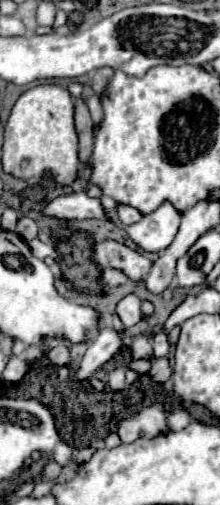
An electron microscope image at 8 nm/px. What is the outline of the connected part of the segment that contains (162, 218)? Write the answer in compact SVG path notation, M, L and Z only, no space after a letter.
M165 201L153 213L143 215L139 223L127 225L125 231L143 251L159 253L171 245L179 231L179 223L181 213L169 201Z

